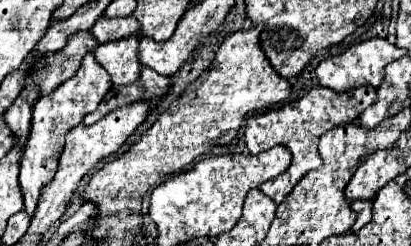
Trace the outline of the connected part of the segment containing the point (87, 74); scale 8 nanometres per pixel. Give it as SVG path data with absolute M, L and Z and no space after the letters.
M88 52L82 58L80 68L70 80L62 82L52 94L40 96L36 104L32 106L32 126L30 126L30 134L28 134L28 140L22 152L22 162L20 162L20 188L24 194L24 210L30 216L34 214L34 208L40 196L40 186L50 182L50 178L54 178L56 174L56 166L64 148L66 132L72 126L78 126L86 114L96 110L96 106L106 96L110 86L112 82L108 78L108 72L104 70L104 66L96 62L94 54Z

